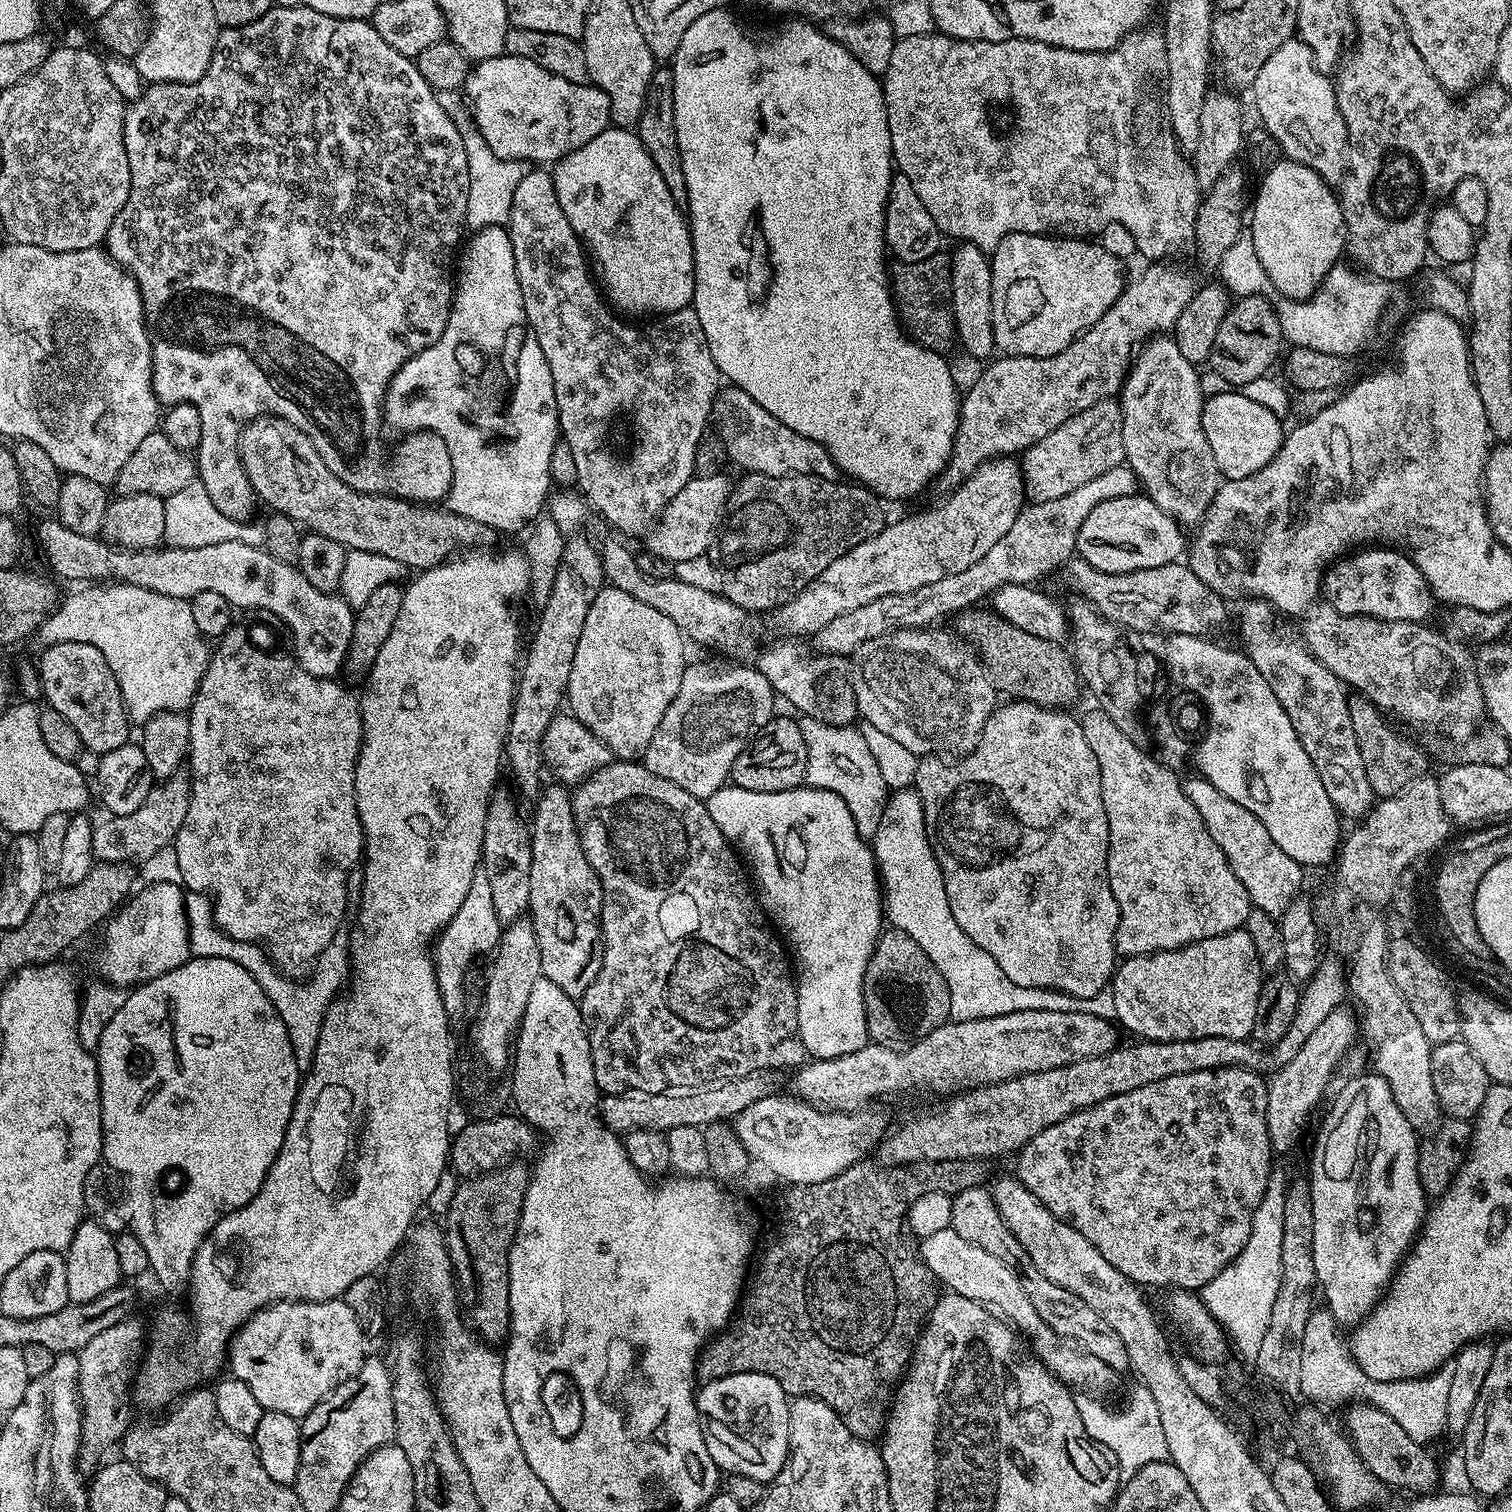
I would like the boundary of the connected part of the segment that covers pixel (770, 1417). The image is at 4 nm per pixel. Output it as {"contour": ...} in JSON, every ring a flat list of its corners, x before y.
{"contour":[[747,1372,746,1374,734,1374,726,1378,718,1378,717,1380,707,1381,697,1391,696,1394,696,1408,701,1414,702,1423,704,1426,704,1437,706,1438,706,1446,710,1450,710,1458,714,1458,714,1462,725,1473,731,1474,737,1472,738,1474,746,1474,746,1478,758,1478,759,1480,770,1482,780,1473,782,1466,788,1457,788,1405,790,1403,789,1397,784,1395,782,1386,774,1378,770,1378,766,1374,758,1374,757,1372]]}

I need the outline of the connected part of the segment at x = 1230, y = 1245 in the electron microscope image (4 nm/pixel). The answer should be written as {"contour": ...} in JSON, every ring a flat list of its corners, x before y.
{"contour":[[1215,1068,1214,1070,1198,1070,1194,1074,1174,1074,1174,1078,1162,1078,1162,1082,1150,1082,1150,1086,1142,1086,1138,1090,1110,1096,1105,1100,1084,1108,1080,1112,1070,1114,1054,1126,1046,1126,1034,1138,1025,1142,1015,1157,1015,1175,1046,1206,1064,1220,1071,1228,1078,1230,1095,1248,1122,1274,1126,1274,1134,1283,1176,1284,1180,1290,1203,1290,1209,1282,1246,1246,1250,1238,1250,1226,1254,1222,1254,1210,1258,1210,1258,1202,1262,1202,1262,1194,1266,1194,1266,1186,1274,1171,1272,1159,1272,1143,1266,1126,1266,1098,1268,1085,1265,1077,1259,1072,1251,1072,1249,1068]]}

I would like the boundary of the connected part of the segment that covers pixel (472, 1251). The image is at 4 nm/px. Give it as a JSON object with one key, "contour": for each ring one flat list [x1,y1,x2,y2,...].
{"contour":[[508,1162,493,1172,482,1172,457,1183,448,1215,442,1220,463,1319,489,1346,499,1345,508,1333,508,1251,516,1233,529,1175,529,1169,520,1162]]}

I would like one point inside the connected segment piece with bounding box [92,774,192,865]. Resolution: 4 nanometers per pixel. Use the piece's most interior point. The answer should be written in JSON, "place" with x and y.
{"place":[138,836]}

